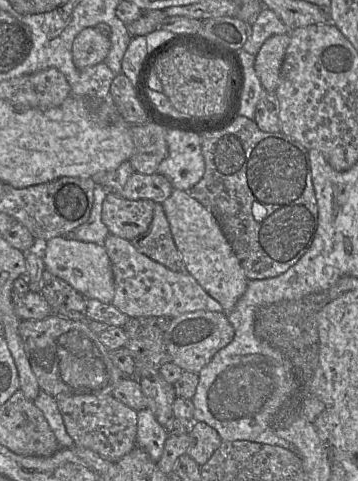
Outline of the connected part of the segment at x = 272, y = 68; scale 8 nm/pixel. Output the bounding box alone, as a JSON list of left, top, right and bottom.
[255,34,290,93]

